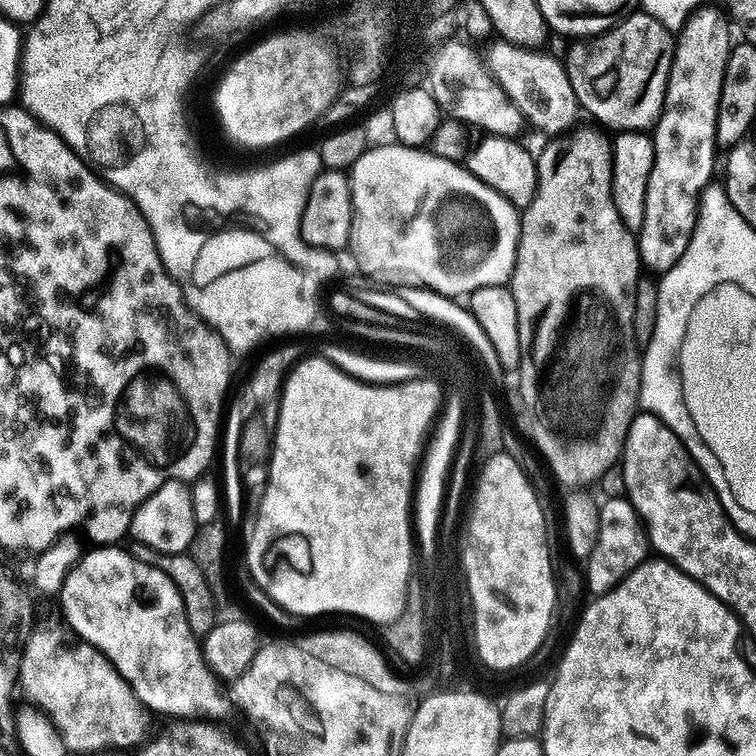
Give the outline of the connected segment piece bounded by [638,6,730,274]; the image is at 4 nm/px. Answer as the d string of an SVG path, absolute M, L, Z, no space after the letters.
M701 6L688 17L675 37L676 49L670 66L670 78L666 86L664 109L651 133L654 146L654 166L650 170L650 182L646 186L646 218L638 233L640 259L654 268L658 274L671 270L674 262L682 258L696 225L696 211L700 209L700 195L713 183L712 171L717 171L715 122L718 121L719 95L722 94L723 74L730 49L728 30L724 26L726 16L719 7Z

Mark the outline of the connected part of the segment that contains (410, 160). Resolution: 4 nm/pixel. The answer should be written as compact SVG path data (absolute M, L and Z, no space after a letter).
M399 142L384 144L381 148L369 147L368 151L354 162L350 169L352 181L352 231L354 233L350 241L350 253L356 259L359 275L369 280L381 280L390 286L404 285L406 287L428 288L440 295L464 298L468 293L478 290L482 286L507 285L512 279L516 251L518 250L518 238L520 237L520 212L502 194L498 194L490 186L478 179L476 175L468 171L463 163L438 158L434 153L423 147L407 148Z

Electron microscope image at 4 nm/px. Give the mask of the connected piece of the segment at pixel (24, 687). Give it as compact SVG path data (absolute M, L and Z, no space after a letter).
M63 623L60 624L52 624L49 628L37 627L29 631L26 637L30 646L22 646L18 675L19 691L21 693L24 691L24 696L28 699L25 701L48 716L58 730L58 734L62 734L62 742L66 742L69 753L104 752L107 748L134 747L135 749L143 745L149 735L148 709L134 694L126 678L118 674L116 667L94 645L74 638L73 633Z

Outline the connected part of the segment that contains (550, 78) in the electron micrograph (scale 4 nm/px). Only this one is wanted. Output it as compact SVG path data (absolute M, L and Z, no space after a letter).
M493 39L488 53L484 52L482 59L489 75L496 80L512 104L518 108L523 119L540 132L545 132L548 138L556 138L567 133L576 115L581 115L580 103L576 100L574 86L568 77L563 63L552 56L547 56L544 50L523 48L518 44L511 44L509 40Z

